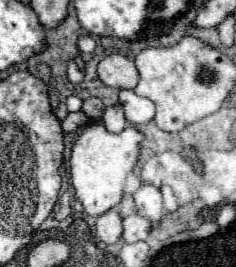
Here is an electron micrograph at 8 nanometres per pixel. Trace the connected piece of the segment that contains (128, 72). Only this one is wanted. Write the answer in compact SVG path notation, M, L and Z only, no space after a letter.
M122 53L106 55L98 65L98 77L112 89L134 89L138 83L138 71L132 59Z

